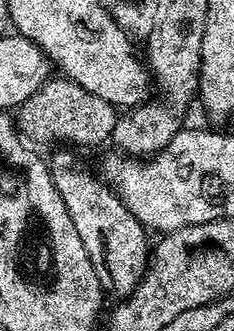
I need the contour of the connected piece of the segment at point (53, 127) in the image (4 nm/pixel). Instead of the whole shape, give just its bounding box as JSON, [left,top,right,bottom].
[16,78,118,149]

